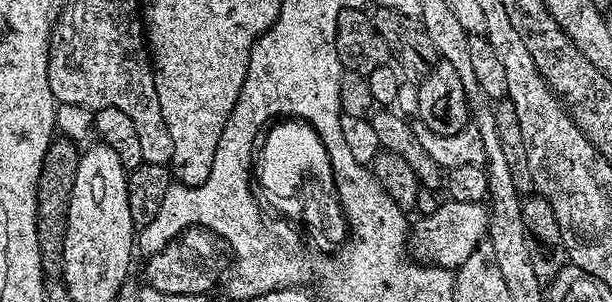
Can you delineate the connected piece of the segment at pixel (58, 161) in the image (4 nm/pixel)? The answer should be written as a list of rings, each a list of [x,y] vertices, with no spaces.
[[[66,138],[52,139],[41,166],[35,197],[37,198],[37,246],[41,250],[41,266],[51,278],[62,277],[65,262],[65,230],[67,229],[67,211],[69,198],[73,194],[73,182],[81,155],[80,149]]]

